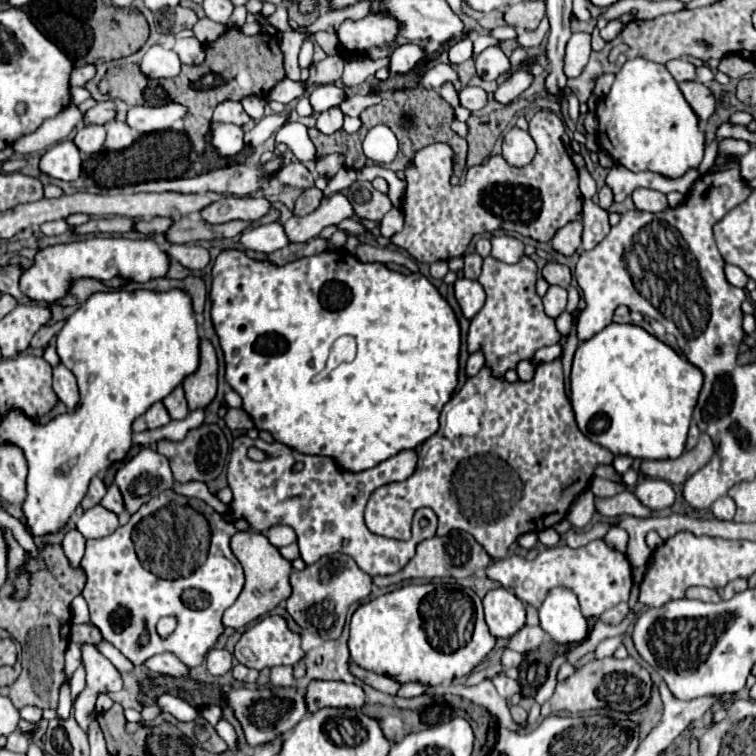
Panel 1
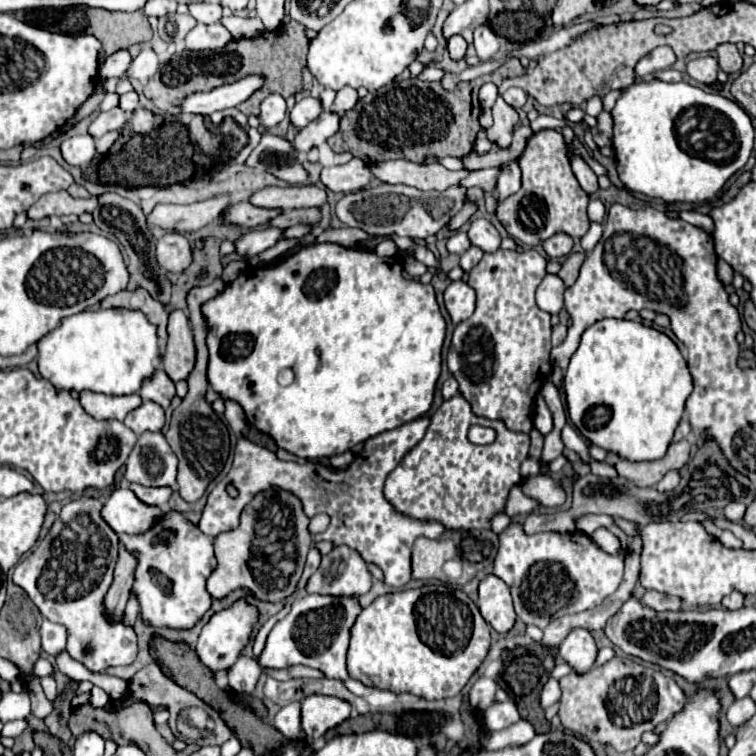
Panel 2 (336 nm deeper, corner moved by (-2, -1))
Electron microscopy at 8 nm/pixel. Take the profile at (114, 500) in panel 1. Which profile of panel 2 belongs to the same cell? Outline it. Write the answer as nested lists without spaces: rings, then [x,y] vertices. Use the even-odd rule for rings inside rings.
[[[130,483],[130,491],[146,505],[152,505],[152,507],[164,507],[170,499],[170,493],[172,489],[146,489],[142,485],[136,485],[136,483]]]

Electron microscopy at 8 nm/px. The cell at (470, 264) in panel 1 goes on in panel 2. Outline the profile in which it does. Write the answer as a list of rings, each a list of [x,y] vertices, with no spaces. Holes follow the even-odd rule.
[[[470,247],[464,255],[462,255],[462,259],[460,259],[460,267],[468,273],[474,265],[478,265],[480,263],[480,259],[482,259],[482,255],[484,255],[484,251],[482,249],[478,249],[478,247]]]

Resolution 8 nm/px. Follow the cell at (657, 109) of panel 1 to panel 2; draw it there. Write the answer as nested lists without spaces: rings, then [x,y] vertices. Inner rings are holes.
[[[656,77],[638,79],[622,89],[612,109],[614,119],[614,153],[620,181],[636,193],[644,193],[666,203],[704,203],[710,201],[724,183],[740,171],[752,153],[752,121],[750,115],[732,99],[706,93],[686,81],[664,83]]]

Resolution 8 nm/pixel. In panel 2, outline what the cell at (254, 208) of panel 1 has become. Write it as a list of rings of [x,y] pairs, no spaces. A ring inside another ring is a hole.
[[[288,185],[264,187],[250,195],[250,203],[262,209],[300,209],[322,207],[326,203],[326,189],[318,185]]]

